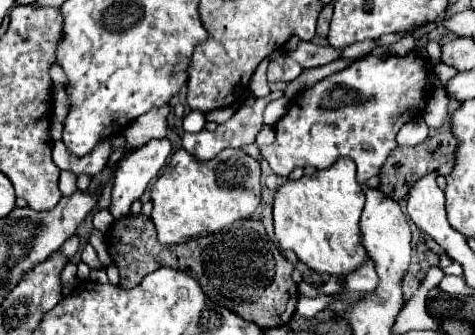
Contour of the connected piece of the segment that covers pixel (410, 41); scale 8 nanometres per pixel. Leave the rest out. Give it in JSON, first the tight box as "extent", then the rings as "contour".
{"extent":[390,35,416,55],"contour":[[[404,35],[398,43],[390,47],[392,55],[408,55],[416,47],[416,37],[414,35]]]}

